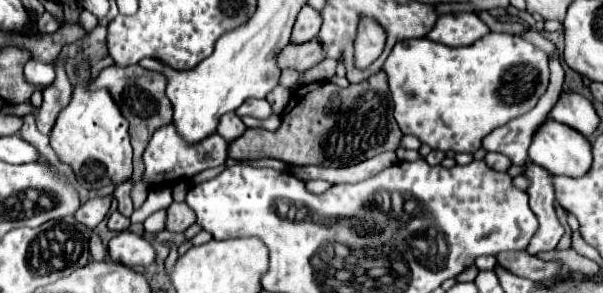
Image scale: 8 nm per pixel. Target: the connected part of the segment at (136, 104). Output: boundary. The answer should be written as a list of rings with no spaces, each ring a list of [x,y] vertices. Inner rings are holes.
[[[111,65],[111,67],[105,67],[97,79],[93,79],[91,87],[109,89],[123,117],[129,121],[129,135],[131,135],[131,145],[133,145],[133,165],[139,167],[139,159],[143,151],[147,149],[149,139],[155,133],[155,129],[171,123],[171,101],[165,93],[167,77],[163,73],[143,69],[141,65],[129,65],[129,67]]]

